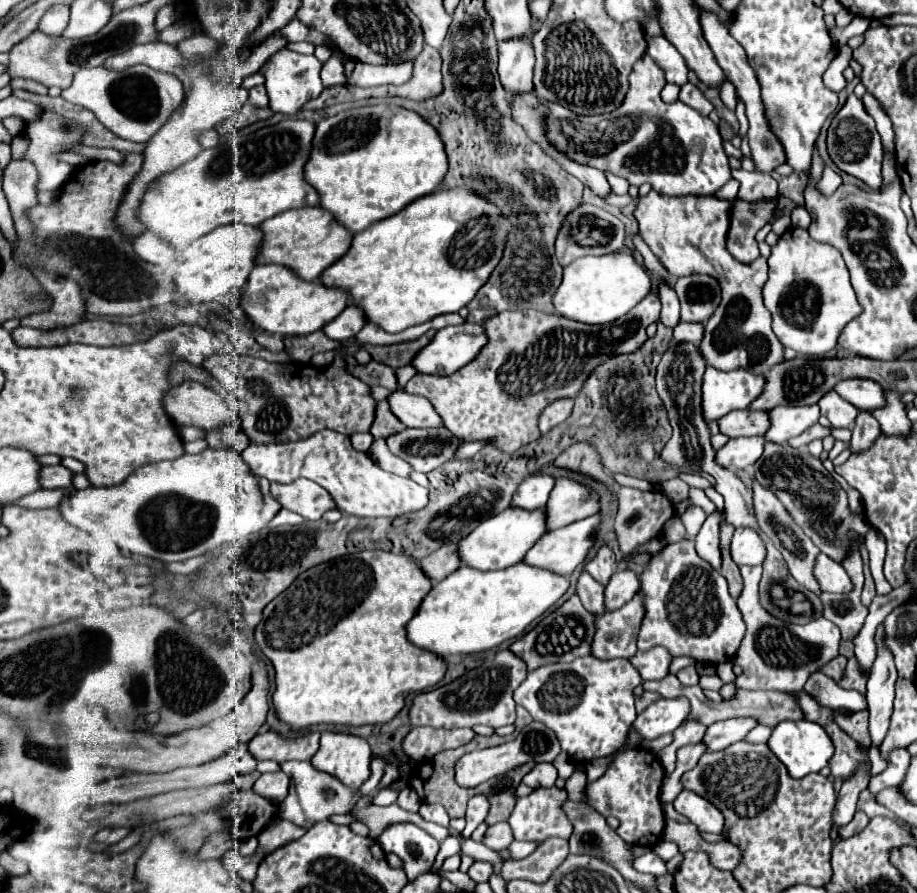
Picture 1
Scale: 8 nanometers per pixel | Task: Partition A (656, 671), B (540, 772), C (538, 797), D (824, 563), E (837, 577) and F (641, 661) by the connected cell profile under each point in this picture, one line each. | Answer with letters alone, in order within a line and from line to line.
A F
B
C
D E

